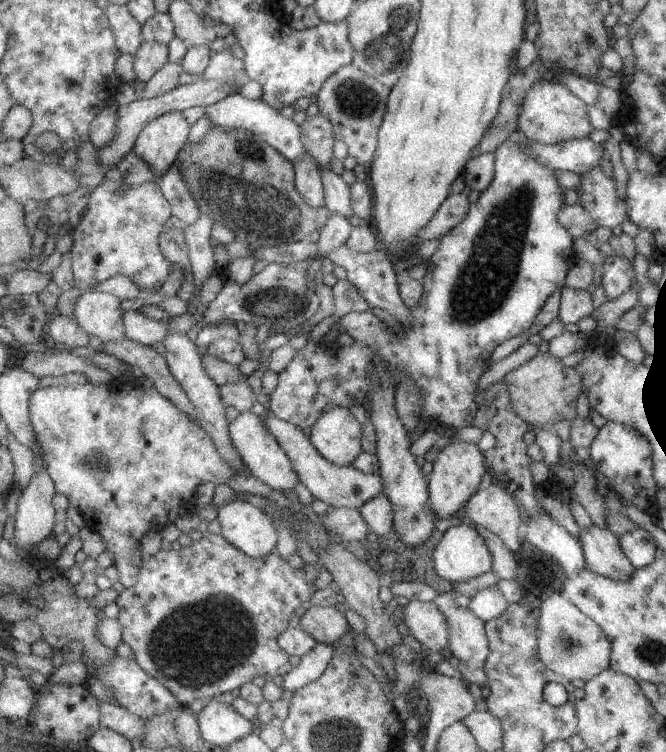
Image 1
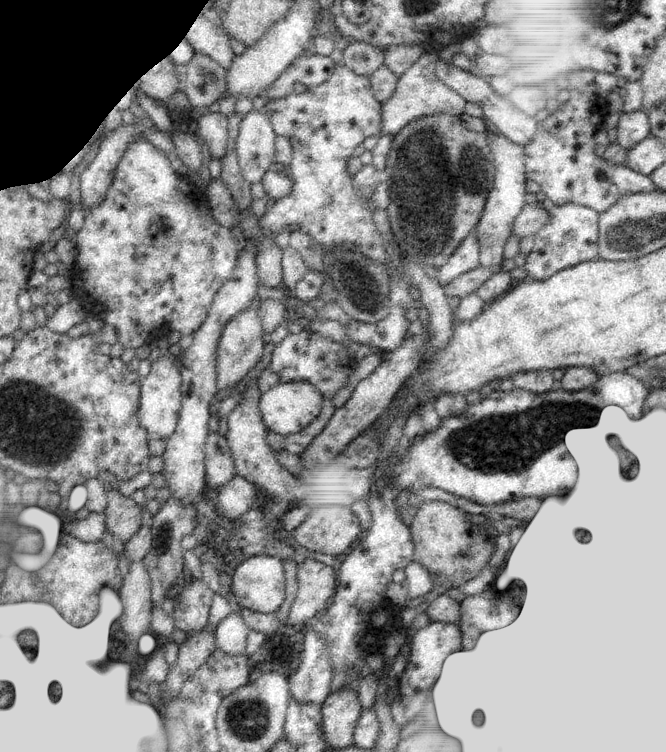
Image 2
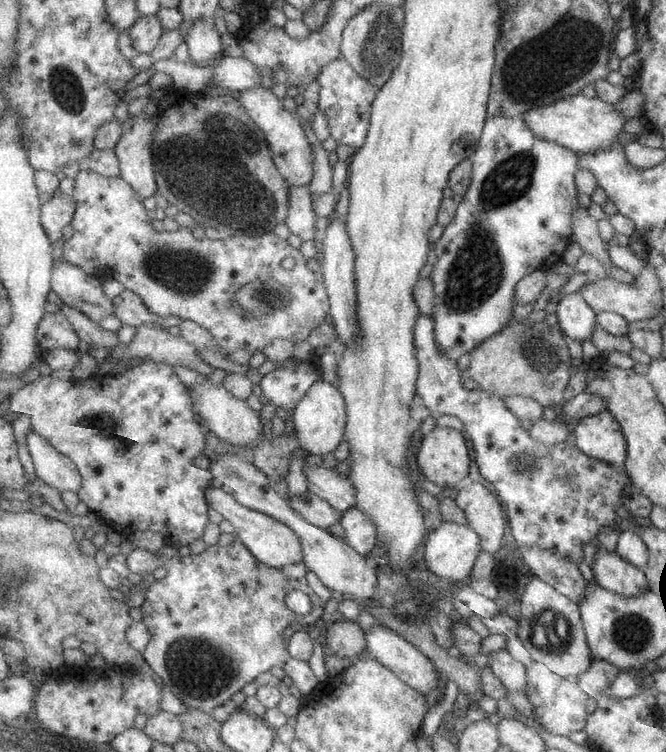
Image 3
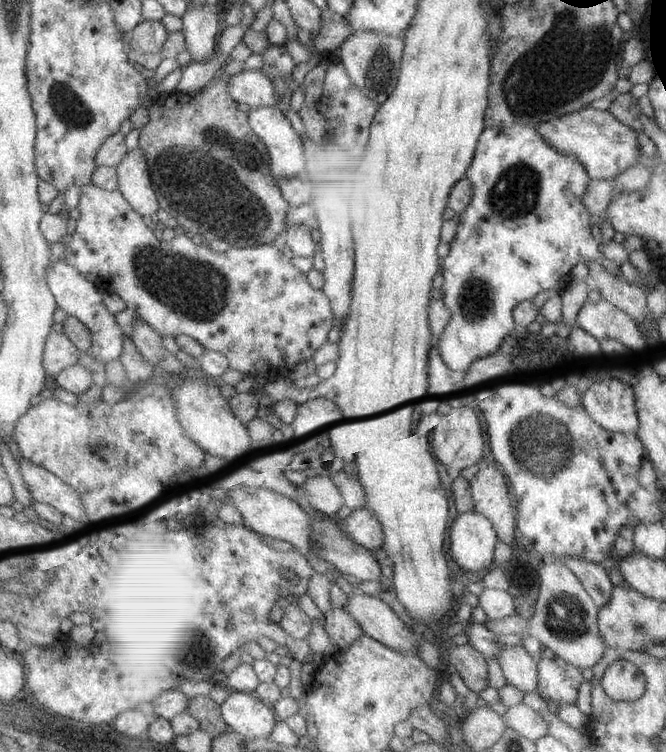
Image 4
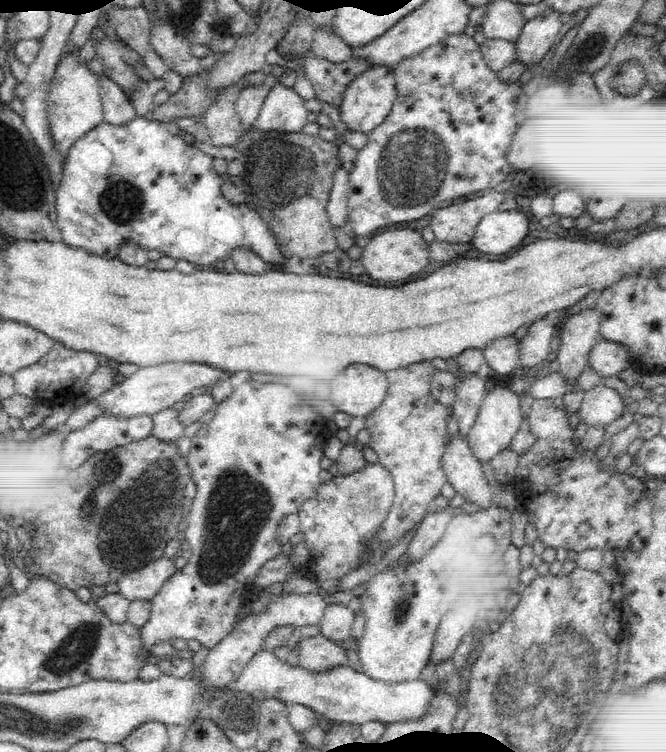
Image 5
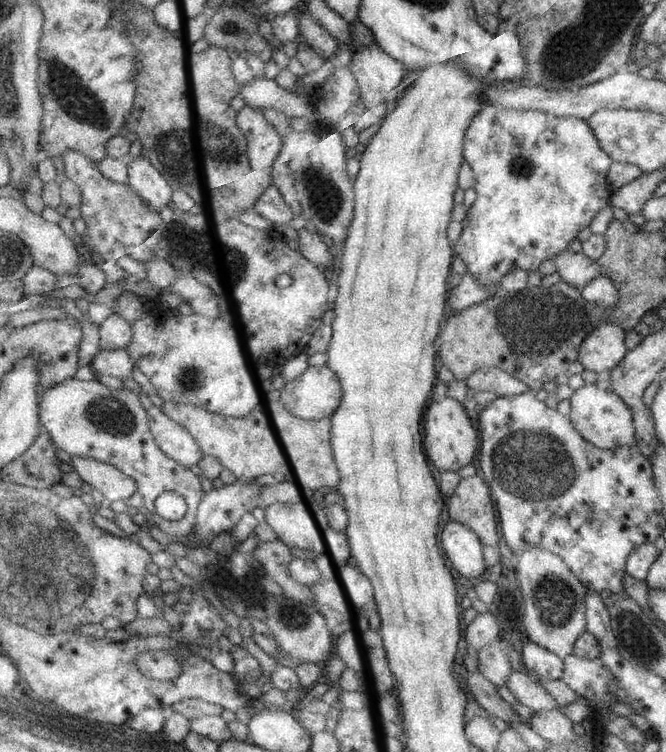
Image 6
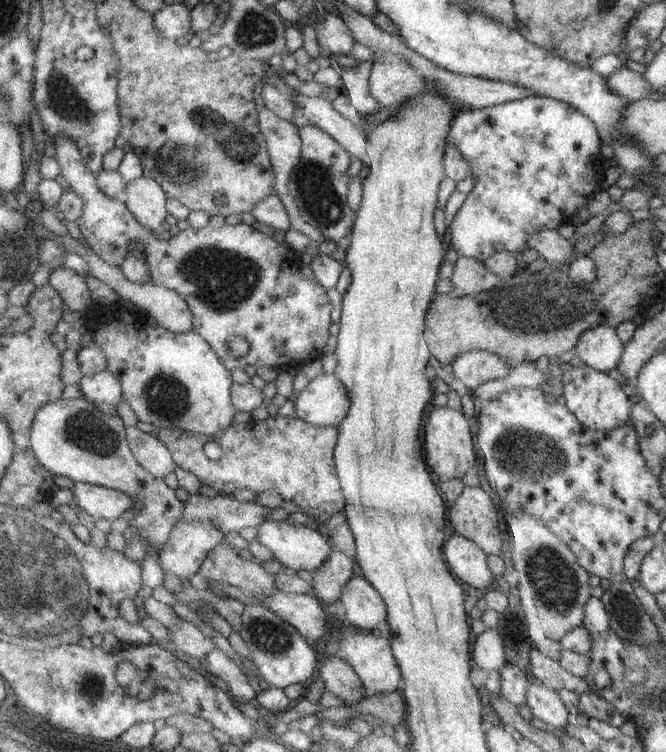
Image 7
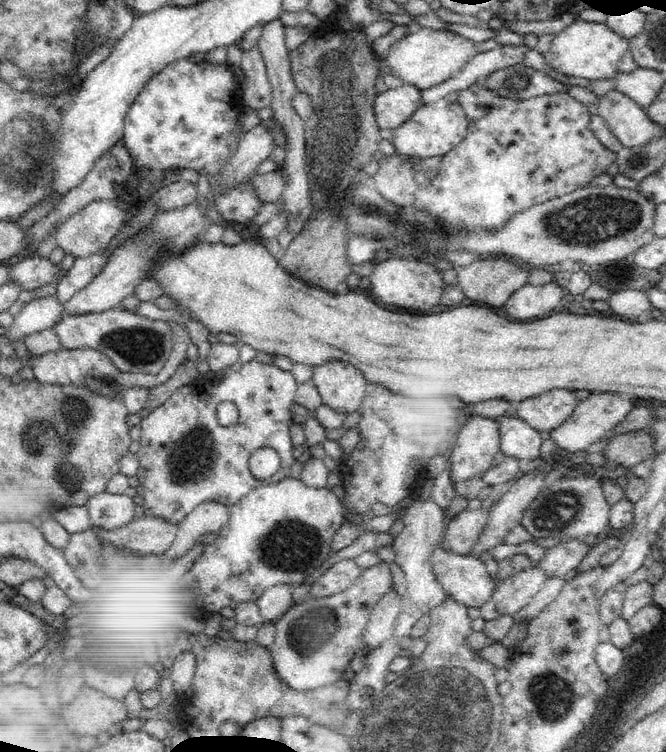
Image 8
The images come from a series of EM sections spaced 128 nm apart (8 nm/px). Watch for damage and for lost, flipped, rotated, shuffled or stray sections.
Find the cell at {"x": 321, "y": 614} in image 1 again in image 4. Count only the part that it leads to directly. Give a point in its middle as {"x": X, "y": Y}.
{"x": 344, "y": 631}

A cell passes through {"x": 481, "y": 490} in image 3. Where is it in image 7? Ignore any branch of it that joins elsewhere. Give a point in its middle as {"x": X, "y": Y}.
{"x": 474, "y": 517}

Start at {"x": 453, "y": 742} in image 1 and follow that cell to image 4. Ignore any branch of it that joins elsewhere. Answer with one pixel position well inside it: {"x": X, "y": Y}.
{"x": 482, "y": 730}

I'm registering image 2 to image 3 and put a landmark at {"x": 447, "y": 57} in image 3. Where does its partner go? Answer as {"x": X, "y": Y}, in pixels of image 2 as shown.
{"x": 662, "y": 298}

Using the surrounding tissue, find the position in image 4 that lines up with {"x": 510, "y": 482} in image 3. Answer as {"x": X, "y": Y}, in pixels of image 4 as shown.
{"x": 526, "y": 466}

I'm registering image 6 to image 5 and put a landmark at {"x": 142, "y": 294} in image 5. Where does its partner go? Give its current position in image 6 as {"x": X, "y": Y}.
{"x": 431, "y": 187}

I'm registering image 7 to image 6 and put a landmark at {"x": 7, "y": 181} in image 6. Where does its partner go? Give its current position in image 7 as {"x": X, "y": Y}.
{"x": 10, "y": 190}

